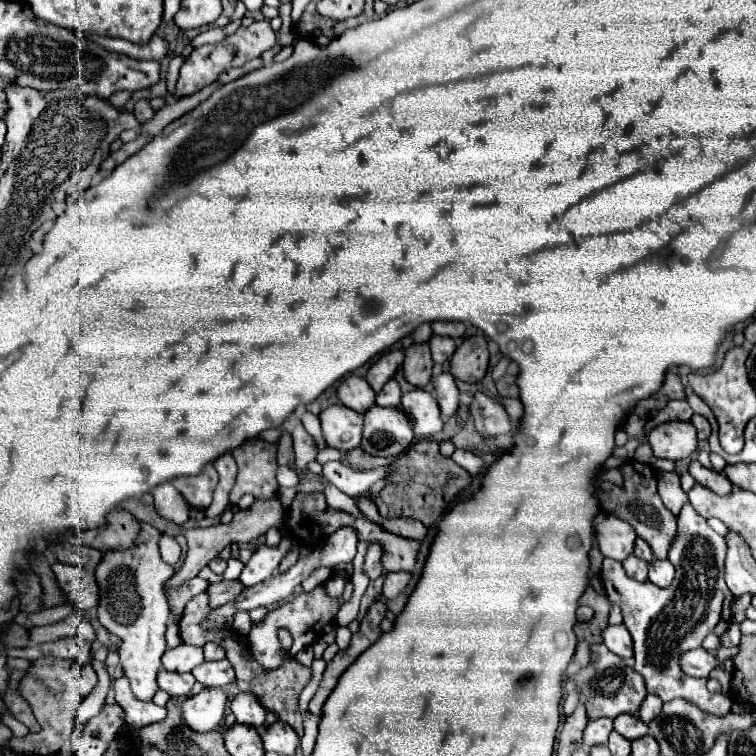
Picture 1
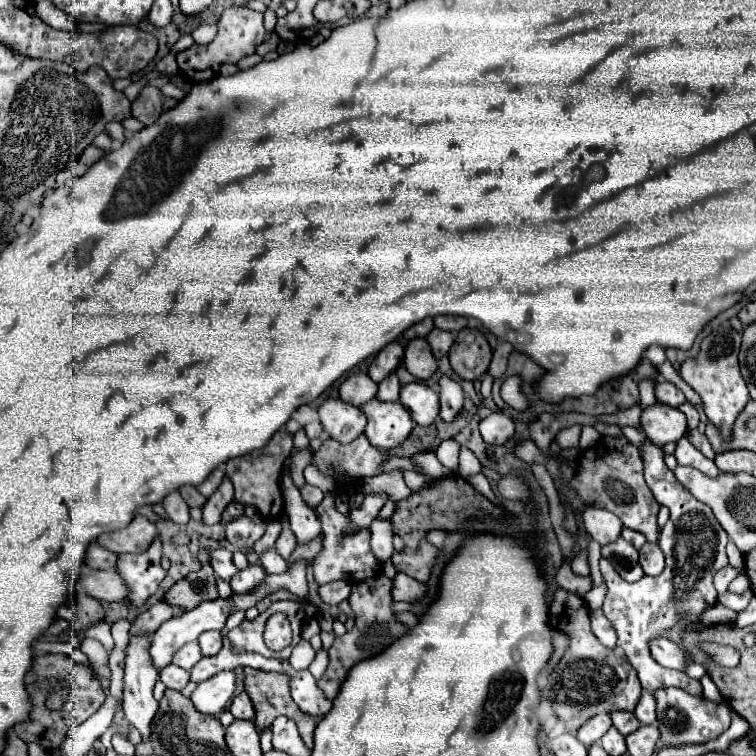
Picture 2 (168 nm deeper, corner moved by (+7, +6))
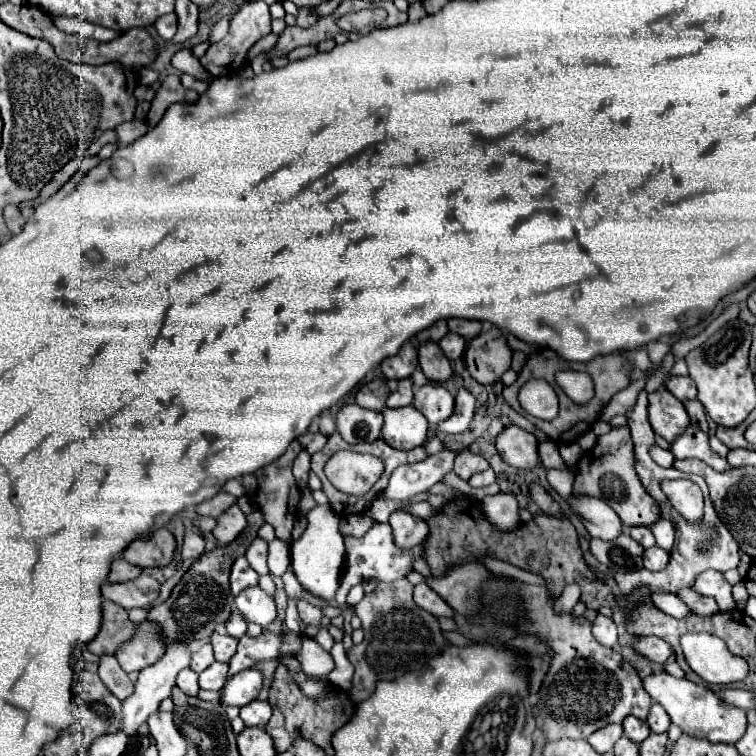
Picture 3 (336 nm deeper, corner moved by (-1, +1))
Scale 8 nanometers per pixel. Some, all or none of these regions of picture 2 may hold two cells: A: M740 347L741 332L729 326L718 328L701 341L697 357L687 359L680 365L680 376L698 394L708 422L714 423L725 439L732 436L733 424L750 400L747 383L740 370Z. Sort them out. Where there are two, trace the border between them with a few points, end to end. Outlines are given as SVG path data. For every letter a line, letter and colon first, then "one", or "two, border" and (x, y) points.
A: one

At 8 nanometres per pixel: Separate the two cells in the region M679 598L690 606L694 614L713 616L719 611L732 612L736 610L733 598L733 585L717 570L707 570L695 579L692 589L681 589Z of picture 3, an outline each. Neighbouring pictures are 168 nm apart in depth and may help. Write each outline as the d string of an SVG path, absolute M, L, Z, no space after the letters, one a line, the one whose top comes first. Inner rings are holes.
M707 570L699 574L695 579L695 592L703 596L712 597L719 605L721 612L732 612L736 610L736 601L733 598L733 585L717 570Z
M694 588L681 589L678 595L685 604L692 608L693 613L699 616L713 616L720 611L719 605L712 597L698 594Z

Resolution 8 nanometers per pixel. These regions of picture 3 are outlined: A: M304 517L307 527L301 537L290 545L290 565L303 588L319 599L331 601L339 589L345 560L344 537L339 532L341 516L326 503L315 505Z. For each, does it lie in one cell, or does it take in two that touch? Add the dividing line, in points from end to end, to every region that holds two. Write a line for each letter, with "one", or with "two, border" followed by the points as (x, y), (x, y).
A: one

